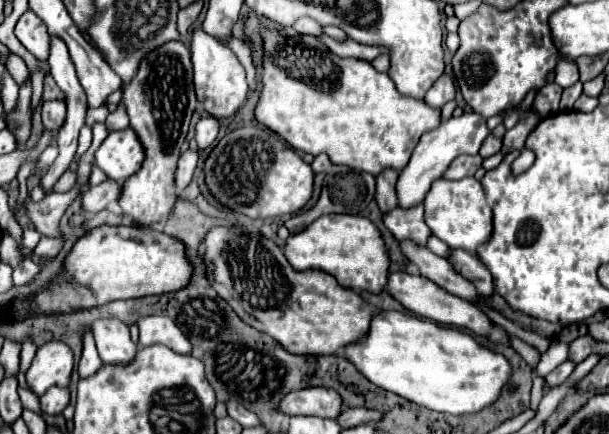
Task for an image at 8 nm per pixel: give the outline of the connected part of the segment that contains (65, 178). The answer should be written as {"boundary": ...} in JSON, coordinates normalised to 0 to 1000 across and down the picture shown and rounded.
{"boundary":[[[108,392],[108,396],[95,410],[95,419],[89,424],[89,438],[85,438],[85,442],[112,442],[122,424],[125,424],[125,396]]]}

